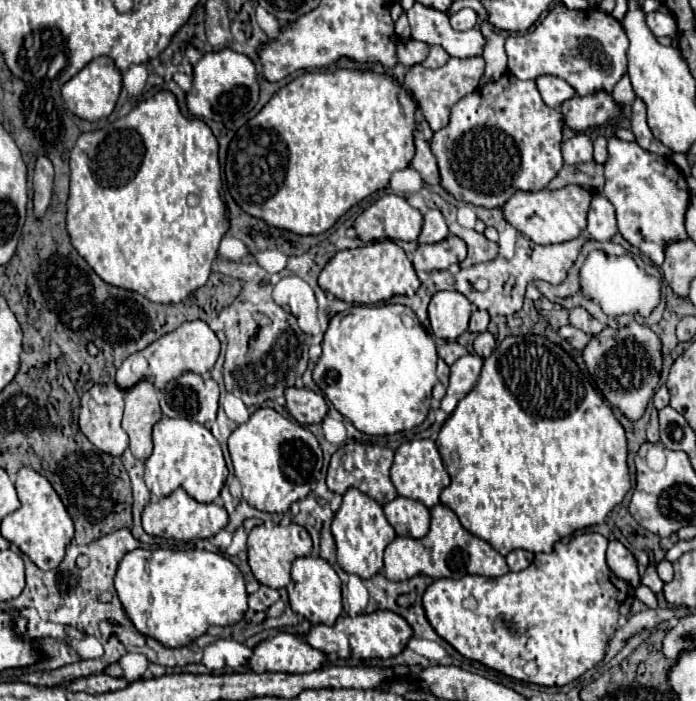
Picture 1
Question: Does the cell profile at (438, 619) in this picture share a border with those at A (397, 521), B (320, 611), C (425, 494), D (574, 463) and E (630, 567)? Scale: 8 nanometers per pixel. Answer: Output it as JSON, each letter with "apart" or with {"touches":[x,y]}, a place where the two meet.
{"A":"apart","B":"apart","C":"apart","D":{"touches":[553,545]},"E":{"touches":[609,567]}}

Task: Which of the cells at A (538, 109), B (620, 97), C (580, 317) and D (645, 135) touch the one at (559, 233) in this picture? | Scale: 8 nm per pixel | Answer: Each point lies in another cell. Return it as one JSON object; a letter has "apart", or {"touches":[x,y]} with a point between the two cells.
{"A":{"touches":[522,190]},"B":"apart","C":"apart","D":"apart"}

